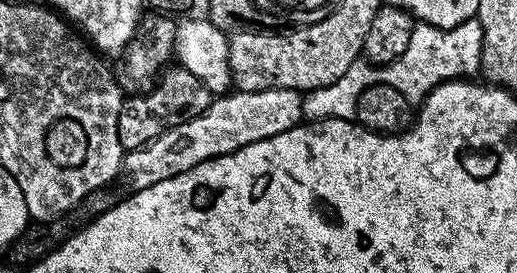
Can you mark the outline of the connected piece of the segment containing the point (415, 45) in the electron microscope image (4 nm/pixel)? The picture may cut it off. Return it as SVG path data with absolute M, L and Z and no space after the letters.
M477 19L463 22L454 28L436 28L430 24L414 23L411 42L407 42L407 50L395 62L387 65L370 64L368 60L359 58L347 66L347 71L331 86L317 88L313 92L304 93L301 110L306 121L314 120L352 120L357 118L357 99L363 90L376 84L395 86L399 94L403 94L411 102L424 101L429 91L449 80L469 78L480 69L481 51L483 50L483 30Z

